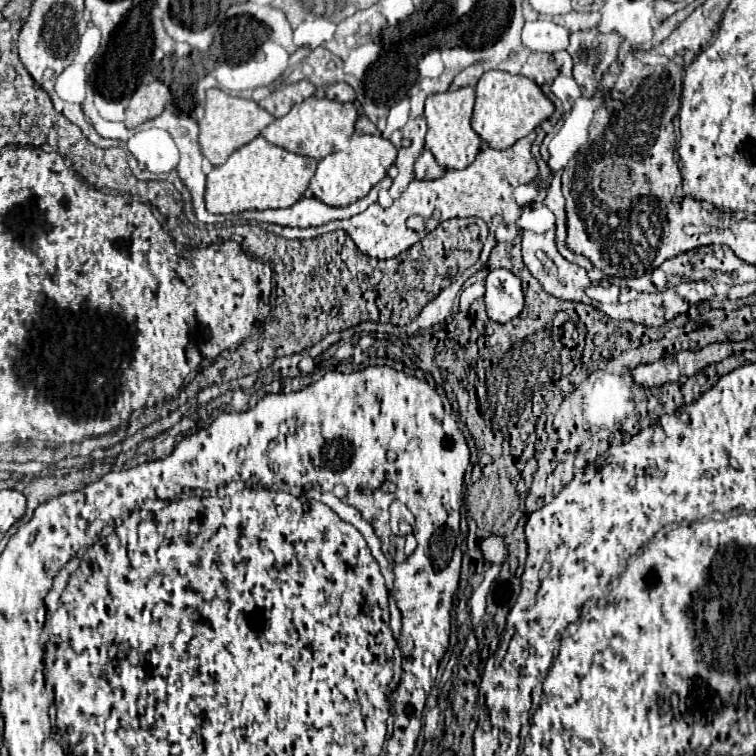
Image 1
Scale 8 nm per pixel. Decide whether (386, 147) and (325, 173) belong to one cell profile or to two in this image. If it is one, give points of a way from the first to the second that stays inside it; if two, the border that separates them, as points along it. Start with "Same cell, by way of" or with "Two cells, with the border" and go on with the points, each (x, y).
Same cell, by way of (354, 162)

